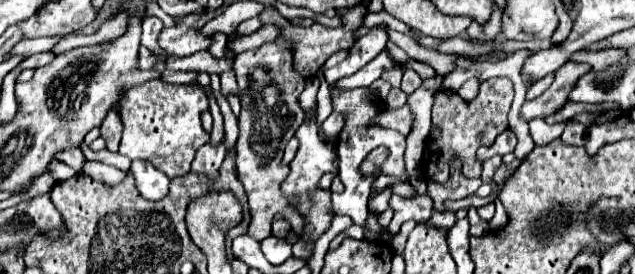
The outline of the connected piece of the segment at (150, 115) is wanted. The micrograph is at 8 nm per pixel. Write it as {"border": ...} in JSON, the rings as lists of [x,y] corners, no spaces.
{"border":[[[152,80],[144,86],[136,86],[124,94],[118,102],[120,120],[124,126],[120,154],[130,160],[152,162],[168,178],[178,178],[190,172],[190,164],[198,148],[208,142],[210,134],[202,130],[201,114],[208,110],[205,93],[197,87],[185,84],[168,84],[164,80]]]}

